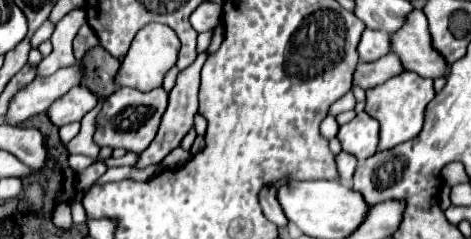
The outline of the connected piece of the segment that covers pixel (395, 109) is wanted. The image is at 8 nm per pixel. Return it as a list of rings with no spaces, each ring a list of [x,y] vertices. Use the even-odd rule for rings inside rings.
[[[401,72],[389,80],[385,80],[379,86],[373,86],[367,90],[365,100],[365,112],[379,122],[379,150],[389,150],[397,144],[403,144],[411,138],[415,138],[421,132],[423,126],[423,112],[425,104],[431,102],[435,96],[433,80],[415,76],[413,72]]]

